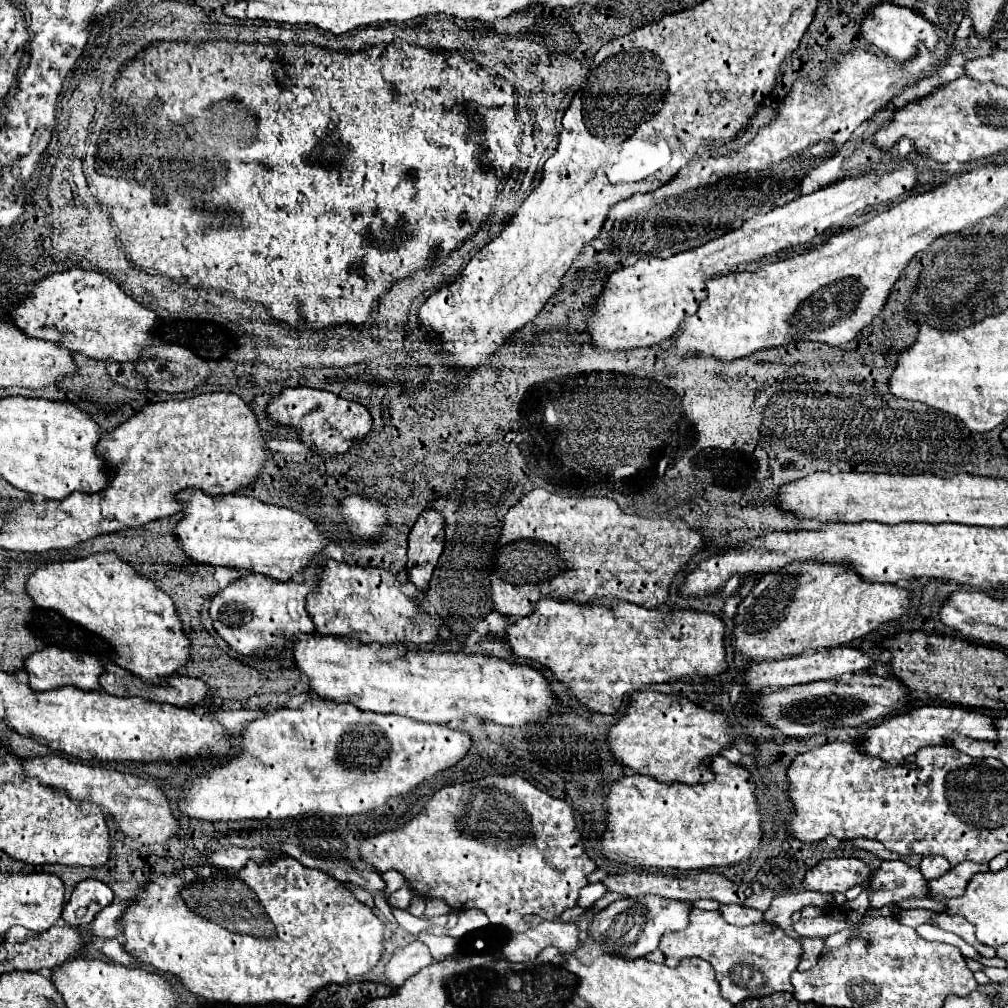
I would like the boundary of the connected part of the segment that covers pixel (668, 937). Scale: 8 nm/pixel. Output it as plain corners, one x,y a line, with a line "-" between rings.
691,909
689,925
683,931
669,931
661,937
659,949
665,955
669,967
679,965
679,959
701,957
707,959
721,985
721,993
735,1005
751,999
765,997
777,991
791,991
791,973
801,961
803,947
797,939
791,939
783,933
781,927
771,923
755,923
747,927
731,925
723,919
721,911
703,911

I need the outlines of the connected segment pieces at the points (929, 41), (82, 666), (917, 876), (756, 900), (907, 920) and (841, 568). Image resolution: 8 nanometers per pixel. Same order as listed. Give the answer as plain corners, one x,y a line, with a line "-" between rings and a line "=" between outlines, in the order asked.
881,3
873,9
873,13
869,13
865,19
863,19
863,25
861,25
861,33
863,37
873,43
877,49
881,49
885,55
889,55
891,59
895,61
909,61
913,57
917,57
917,45
923,43
929,51
935,51
935,45
939,41
939,35
935,33
933,25
923,19
919,13
907,9
907,7
899,7
899,5
893,5
893,3
=
45,647
41,651
31,653
25,659
25,671
29,673
29,687
33,691
51,691
67,685
75,685
83,691
101,691
99,675
103,673
103,663
89,653
75,653
57,647
=
883,861
875,877
871,879
871,907
901,903
903,899
911,897
929,897
929,881
921,875
919,867
909,867
903,861
=
765,889
761,895
751,895
751,897
747,897
743,905
745,905
745,907
753,907
753,909
757,909
757,911
765,911
765,909
769,907
771,899
773,899
773,893
=
901,909
897,913
897,921
909,927
917,927
921,923
931,923
931,915
935,915
933,911
925,911
925,909
=
795,561
779,571
769,571
751,589
751,593
739,603
733,639
737,653
751,657
753,661
771,661
787,655
801,655
805,649
841,647
853,639
865,637
879,625
899,619
909,613
913,593
893,583
869,583
849,563
825,563
825,561

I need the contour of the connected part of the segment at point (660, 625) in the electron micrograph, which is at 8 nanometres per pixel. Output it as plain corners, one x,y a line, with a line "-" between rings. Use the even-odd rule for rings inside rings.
541,599
537,603
535,613
519,619
507,629
507,641
515,655
529,657
545,665
553,671
553,675
563,681
571,695
579,701
587,703
591,711
613,715
623,709
627,697
635,691
641,691
651,683
667,683
673,679
713,679
727,671
725,659
725,621
707,611
695,609
677,609
663,613
661,609
645,609
639,605
631,605
629,601
611,601
611,599
595,599
589,607
579,607
571,601
557,599

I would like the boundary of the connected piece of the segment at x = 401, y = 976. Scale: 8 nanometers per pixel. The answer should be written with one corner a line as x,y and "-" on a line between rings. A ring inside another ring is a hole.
413,941
403,949
397,949
391,957
391,961
385,967
383,983
389,983
393,987
401,987
405,979
419,973
423,967
431,965
433,957
429,953
429,947
423,941

